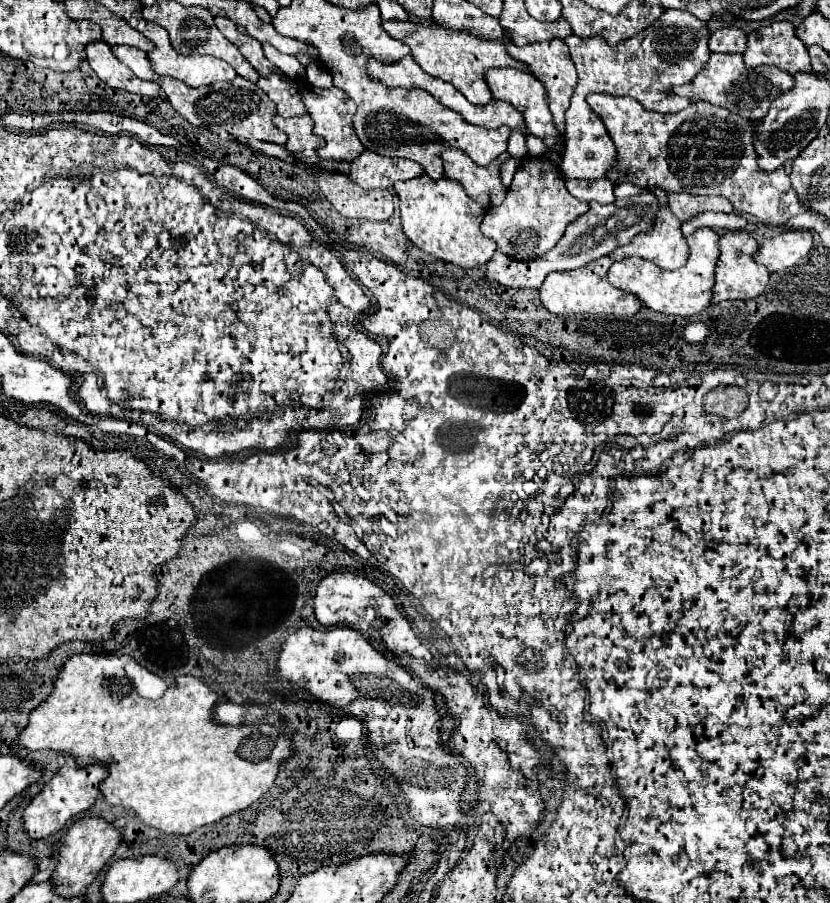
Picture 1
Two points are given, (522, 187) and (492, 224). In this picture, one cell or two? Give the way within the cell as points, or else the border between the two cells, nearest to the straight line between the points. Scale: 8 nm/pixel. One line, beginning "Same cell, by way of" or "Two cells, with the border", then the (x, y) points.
Same cell, by way of (520, 215)

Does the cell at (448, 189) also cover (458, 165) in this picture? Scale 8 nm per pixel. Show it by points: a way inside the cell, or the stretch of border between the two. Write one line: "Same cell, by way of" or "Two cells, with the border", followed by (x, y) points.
Two cells, with the border (444, 177), (459, 182), (465, 189), (468, 197), (480, 205), (482, 209), (487, 210)

